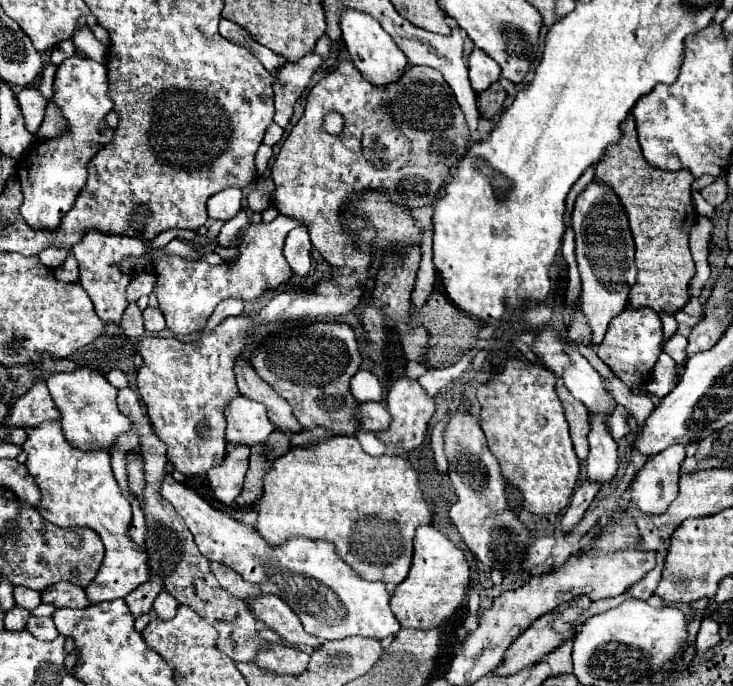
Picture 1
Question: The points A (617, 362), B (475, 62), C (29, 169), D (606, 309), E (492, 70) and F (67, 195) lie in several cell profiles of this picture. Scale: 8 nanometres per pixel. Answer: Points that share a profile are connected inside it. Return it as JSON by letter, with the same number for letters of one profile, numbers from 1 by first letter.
{"A":1,"B":2,"C":3,"D":4,"E":2,"F":3}

